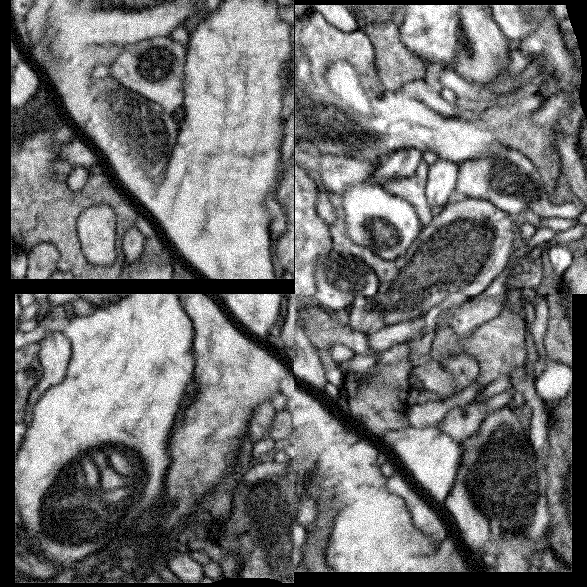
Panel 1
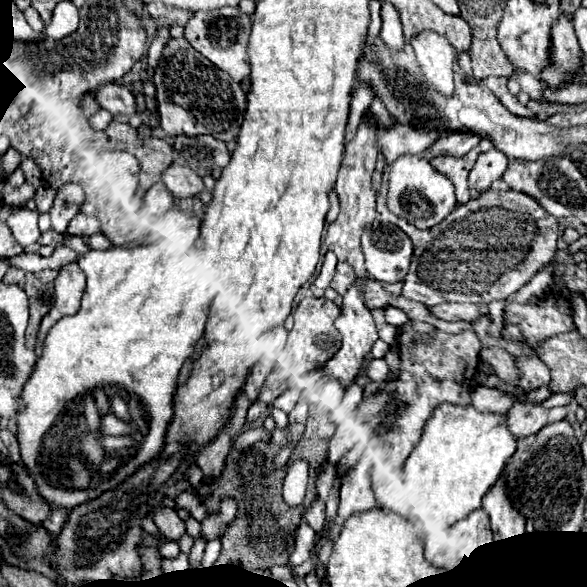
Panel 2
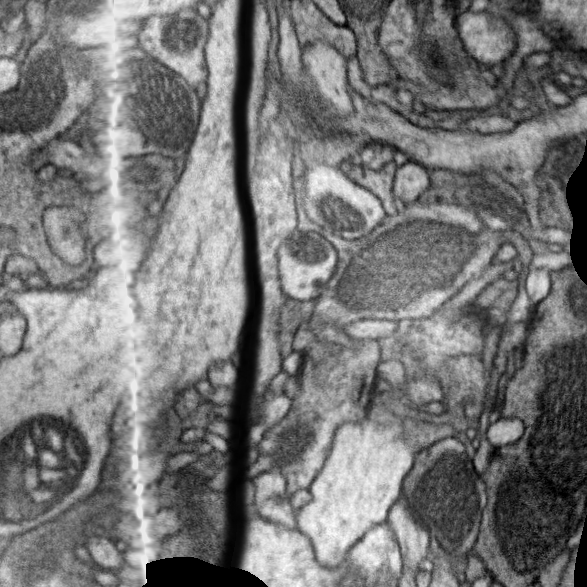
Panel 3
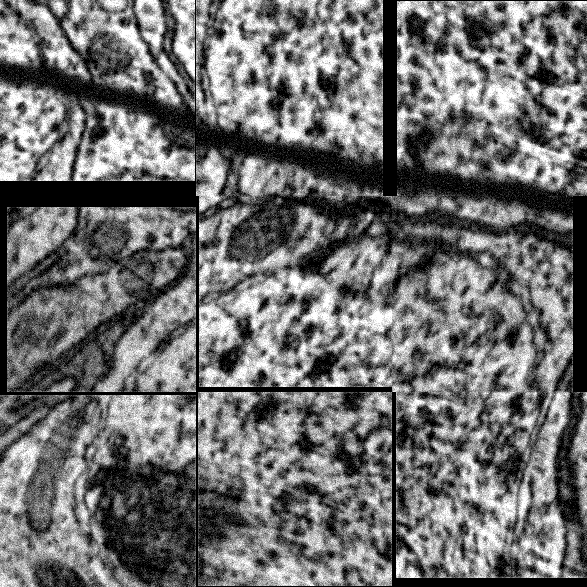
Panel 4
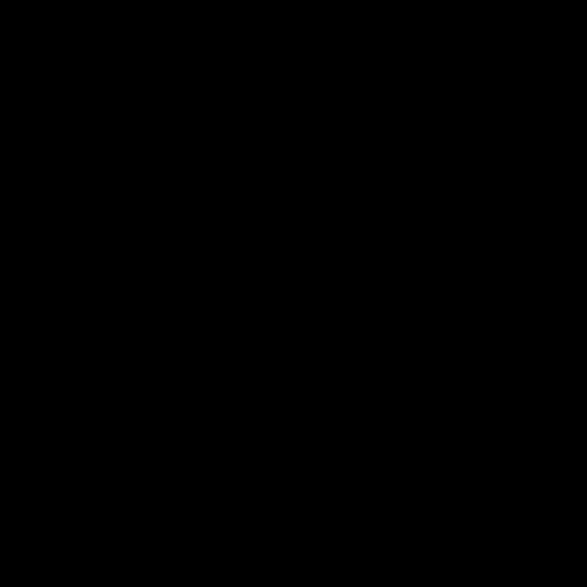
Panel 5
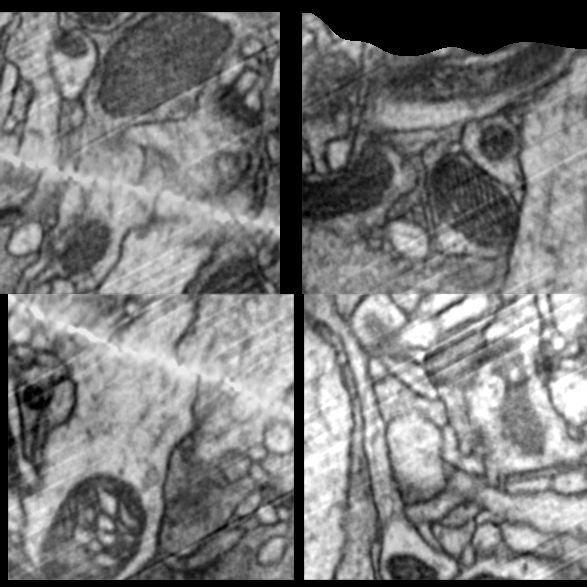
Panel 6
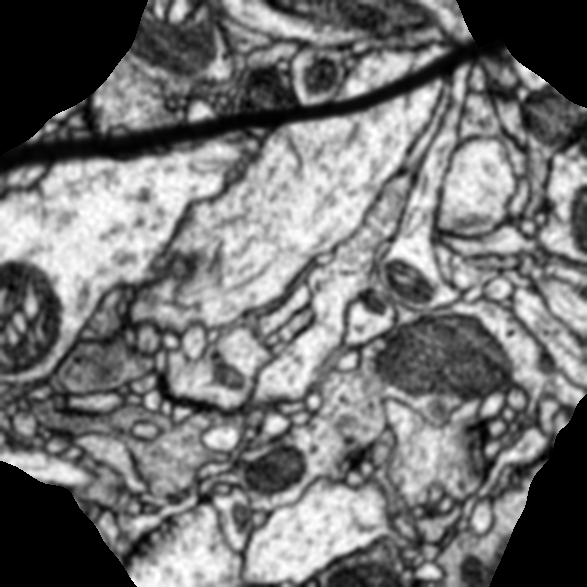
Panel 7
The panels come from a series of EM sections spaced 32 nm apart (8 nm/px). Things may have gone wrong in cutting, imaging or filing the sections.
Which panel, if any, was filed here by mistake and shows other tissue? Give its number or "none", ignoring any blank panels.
4

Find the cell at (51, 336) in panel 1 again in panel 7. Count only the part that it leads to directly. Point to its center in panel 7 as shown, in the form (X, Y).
(24, 174)

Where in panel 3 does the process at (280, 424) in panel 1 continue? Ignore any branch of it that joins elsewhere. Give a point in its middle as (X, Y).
(206, 414)

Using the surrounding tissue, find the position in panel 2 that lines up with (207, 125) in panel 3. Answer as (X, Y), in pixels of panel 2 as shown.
(253, 113)

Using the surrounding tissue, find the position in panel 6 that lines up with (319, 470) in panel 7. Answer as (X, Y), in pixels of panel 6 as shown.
(125, 223)

